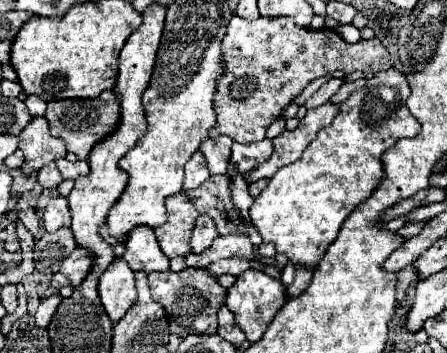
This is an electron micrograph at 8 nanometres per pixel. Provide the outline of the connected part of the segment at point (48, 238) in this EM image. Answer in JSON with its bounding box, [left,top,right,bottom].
[38,228,76,252]

